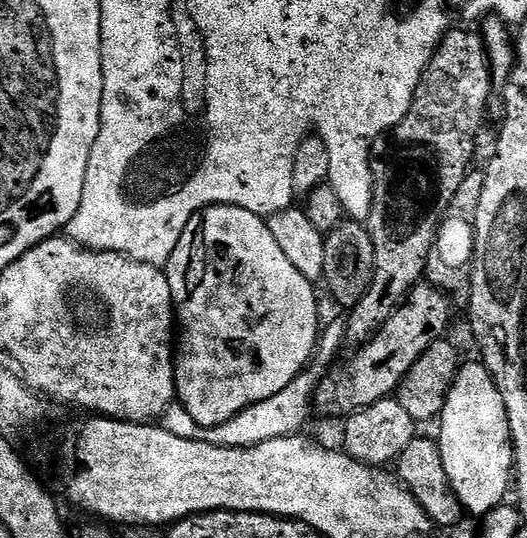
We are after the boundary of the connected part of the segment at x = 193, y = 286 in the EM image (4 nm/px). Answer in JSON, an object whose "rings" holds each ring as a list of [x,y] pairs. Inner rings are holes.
{"rings":[[[207,206],[205,210],[192,217],[190,224],[182,232],[182,240],[178,240],[178,248],[174,248],[174,256],[170,256],[166,273],[179,330],[178,349],[174,354],[176,398],[179,405],[183,406],[186,412],[190,412],[190,416],[194,416],[199,426],[206,428],[221,426],[230,421],[238,412],[262,400],[270,400],[270,396],[282,392],[282,388],[286,388],[286,384],[290,384],[290,380],[298,377],[311,362],[318,341],[318,331],[322,326],[322,321],[320,322],[319,316],[316,315],[316,294],[312,291],[315,290],[313,283],[308,282],[306,276],[302,276],[302,272],[298,272],[298,268],[290,264],[290,260],[286,260],[286,255],[282,252],[282,248],[278,248],[274,236],[270,236],[270,228],[261,215],[246,212],[246,208],[237,206]]]}

